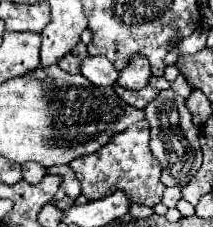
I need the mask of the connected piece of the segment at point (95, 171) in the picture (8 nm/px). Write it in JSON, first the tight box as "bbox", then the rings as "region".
{"bbox":[70,121,164,207],"region":[[[142,121],[118,133],[114,139],[110,139],[110,143],[106,143],[106,147],[100,147],[96,155],[82,155],[70,161],[70,169],[76,173],[82,185],[82,195],[86,195],[90,201],[96,201],[114,193],[118,187],[128,193],[132,203],[142,203],[148,207],[158,205],[164,193],[164,183],[160,181],[162,167],[154,159],[148,141],[150,141],[150,125]]]}

